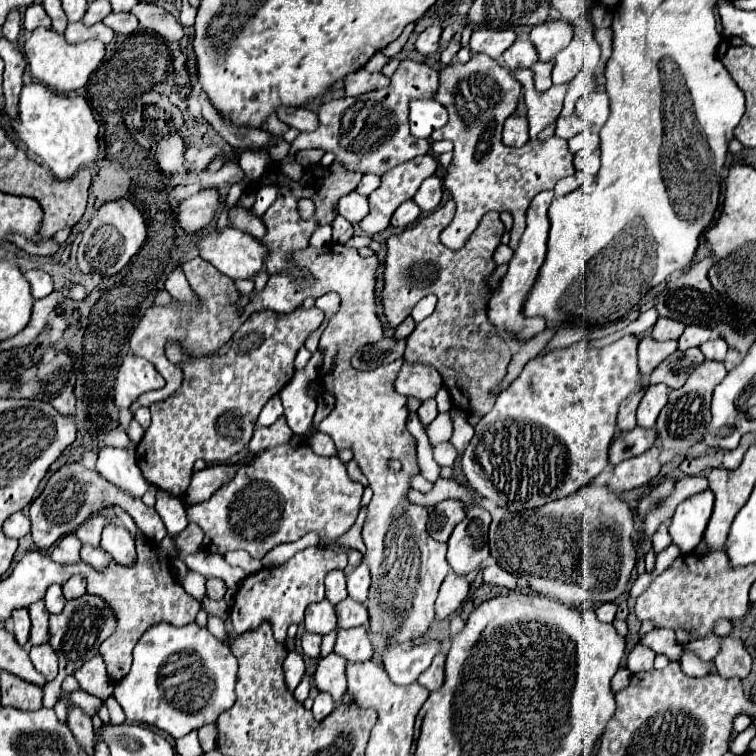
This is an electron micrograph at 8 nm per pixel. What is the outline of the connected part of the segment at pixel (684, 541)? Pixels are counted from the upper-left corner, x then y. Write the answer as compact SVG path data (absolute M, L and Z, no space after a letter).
M707 489L677 505L669 525L669 535L683 555L689 555L701 541L713 513L715 495Z

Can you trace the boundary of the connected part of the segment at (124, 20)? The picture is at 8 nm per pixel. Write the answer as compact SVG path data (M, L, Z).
M111 13L107 19L103 19L103 23L121 35L129 35L137 29L137 19L131 13Z

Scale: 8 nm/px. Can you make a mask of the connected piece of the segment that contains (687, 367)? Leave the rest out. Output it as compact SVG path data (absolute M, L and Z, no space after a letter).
M693 347L687 351L673 351L667 359L655 367L655 371L649 377L649 383L665 383L669 389L679 389L685 385L687 377L693 373L695 367L699 367L705 361L703 353Z

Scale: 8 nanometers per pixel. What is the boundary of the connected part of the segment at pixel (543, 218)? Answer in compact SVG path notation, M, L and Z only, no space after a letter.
M541 191L539 195L533 197L529 209L527 209L527 227L525 227L525 233L521 235L521 241L509 261L509 271L505 275L505 279L501 281L501 287L497 293L493 293L491 301L489 301L489 307L487 307L487 317L489 321L501 331L517 331L519 335L519 341L525 343L529 341L531 337L535 337L539 331L545 329L545 321L539 319L539 317L533 317L533 319L525 319L521 315L521 309L523 309L523 299L527 297L527 291L533 287L537 275L539 275L539 267L543 265L543 259L545 259L545 253L547 253L547 235L549 235L549 217L547 217L547 209L553 201L553 191Z

